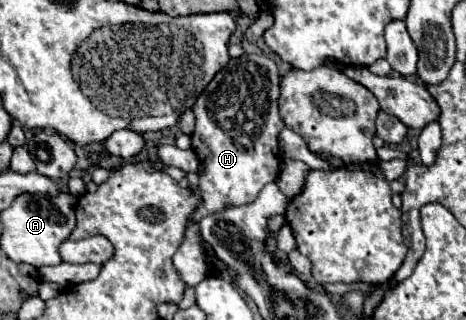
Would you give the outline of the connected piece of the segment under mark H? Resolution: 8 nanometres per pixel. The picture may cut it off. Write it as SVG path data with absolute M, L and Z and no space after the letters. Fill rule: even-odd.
M244 55L240 59L230 59L206 85L206 91L198 95L192 111L196 115L196 129L192 133L192 149L196 151L200 165L200 203L194 209L180 249L174 255L174 267L178 269L180 277L186 285L198 285L206 275L206 255L200 235L200 219L212 213L218 213L226 207L238 207L252 203L264 185L278 179L280 173L280 151L278 151L278 133L284 129L284 121L278 113L278 97L280 97L280 75L276 63L266 55Z

